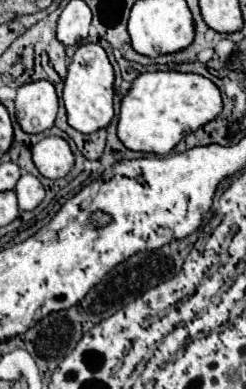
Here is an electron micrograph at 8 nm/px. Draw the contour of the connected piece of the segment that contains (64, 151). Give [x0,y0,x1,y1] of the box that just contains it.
[32,137,74,179]

